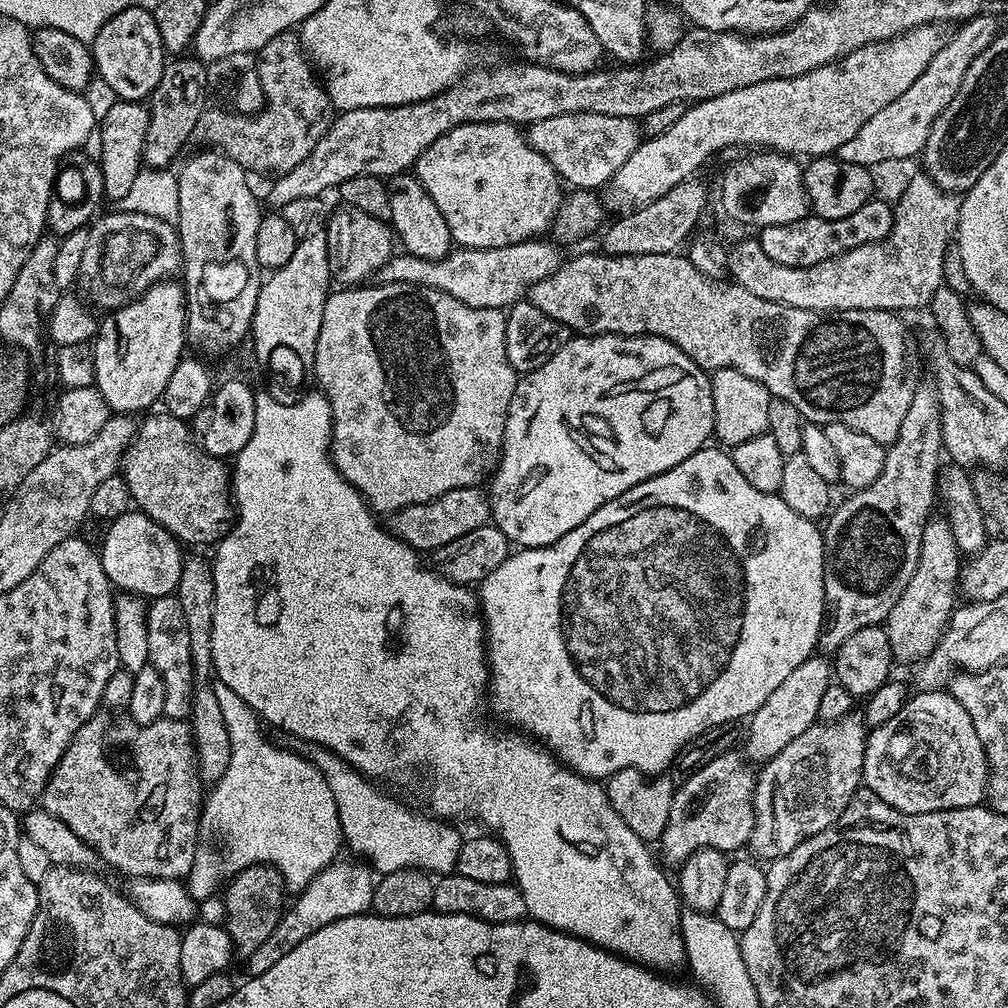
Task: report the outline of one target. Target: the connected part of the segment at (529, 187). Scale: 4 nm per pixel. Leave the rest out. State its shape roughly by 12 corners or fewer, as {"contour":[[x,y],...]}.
{"contour":[[510,122],[416,159],[461,248],[543,237],[566,195]]}

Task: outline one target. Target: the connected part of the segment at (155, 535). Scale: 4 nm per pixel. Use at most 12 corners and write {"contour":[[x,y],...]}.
{"contour":[[139,510],[111,521],[98,553],[111,585],[175,593],[180,541]]}

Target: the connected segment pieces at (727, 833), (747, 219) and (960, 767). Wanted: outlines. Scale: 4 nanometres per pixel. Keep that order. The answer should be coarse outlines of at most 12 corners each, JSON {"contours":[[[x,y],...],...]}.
{"contours":[[[739,750],[685,775],[658,847],[679,866],[752,839],[757,773]],[[775,150],[734,161],[725,214],[757,229],[809,215],[801,161]],[[951,691],[871,729],[863,787],[899,812],[979,805],[988,759]]]}

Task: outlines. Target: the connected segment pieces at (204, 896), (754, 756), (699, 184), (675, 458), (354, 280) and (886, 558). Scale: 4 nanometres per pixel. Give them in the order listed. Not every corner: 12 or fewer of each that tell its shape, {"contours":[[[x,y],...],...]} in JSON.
{"contours":[[[213,683],[230,762],[202,804],[208,900],[255,864],[304,888],[342,850],[333,791]],[[814,654],[747,721],[760,766],[817,723],[833,665]],[[678,182],[603,229],[609,256],[676,252],[708,188]],[[573,335],[517,379],[486,488],[545,548],[713,436],[709,373]],[[343,202],[326,225],[332,279],[360,286],[394,255],[385,221]],[[917,383],[882,474],[831,509],[834,654],[885,623],[917,569],[944,439]]]}

